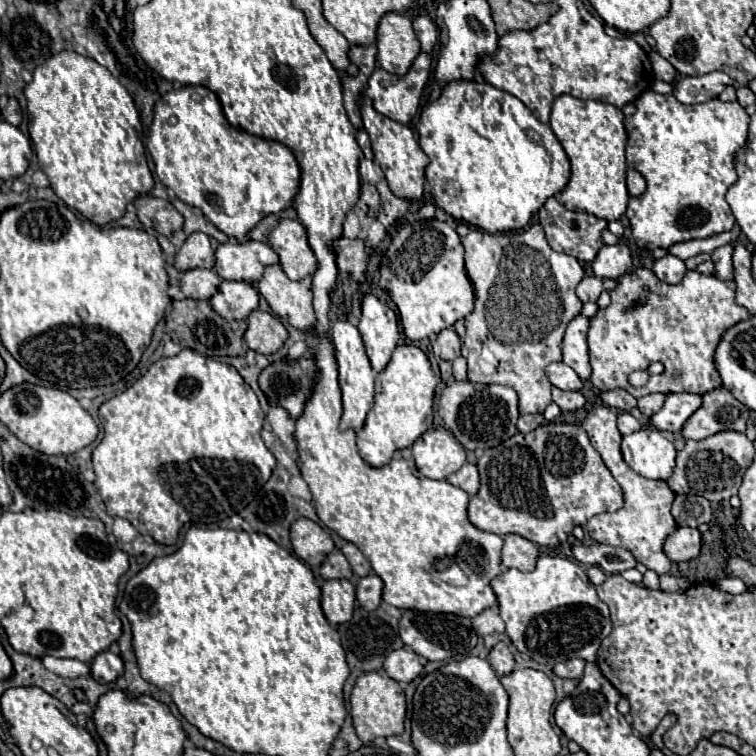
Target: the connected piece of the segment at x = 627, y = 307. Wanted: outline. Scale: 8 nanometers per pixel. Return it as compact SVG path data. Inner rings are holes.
M637 268L617 278L617 286L611 290L611 304L603 310L599 310L591 318L589 328L589 356L591 356L591 368L593 376L591 382L601 392L623 388L635 398L641 398L651 392L693 392L693 394L705 394L721 386L719 372L715 368L715 348L723 336L723 332L731 326L735 326L741 320L747 320L749 312L743 306L735 304L735 284L733 282L721 282L717 276L705 276L695 270L689 270L679 284L663 284L651 270ZM651 362L661 362L665 366L665 372L659 376L651 376L649 382L643 388L633 388L629 384L629 374L635 370L645 370Z

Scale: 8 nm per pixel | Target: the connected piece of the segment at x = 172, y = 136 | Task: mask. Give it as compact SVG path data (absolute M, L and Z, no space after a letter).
M183 86L165 94L155 104L155 118L149 132L149 154L155 162L159 180L171 188L179 200L189 206L201 208L203 214L227 236L243 240L251 228L255 228L263 216L277 214L289 208L299 192L301 168L293 152L277 142L261 136L253 136L245 130L233 128L217 102L217 96L205 86Z

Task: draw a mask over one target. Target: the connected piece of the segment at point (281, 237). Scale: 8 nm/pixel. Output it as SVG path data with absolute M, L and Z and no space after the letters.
M281 220L269 234L271 248L281 258L281 268L291 280L315 274L319 264L307 242L307 230L299 220Z

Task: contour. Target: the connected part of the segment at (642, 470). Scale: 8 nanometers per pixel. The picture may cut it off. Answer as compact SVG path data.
M643 428L623 436L621 450L625 462L645 478L667 480L673 474L677 450L673 442L655 428Z

